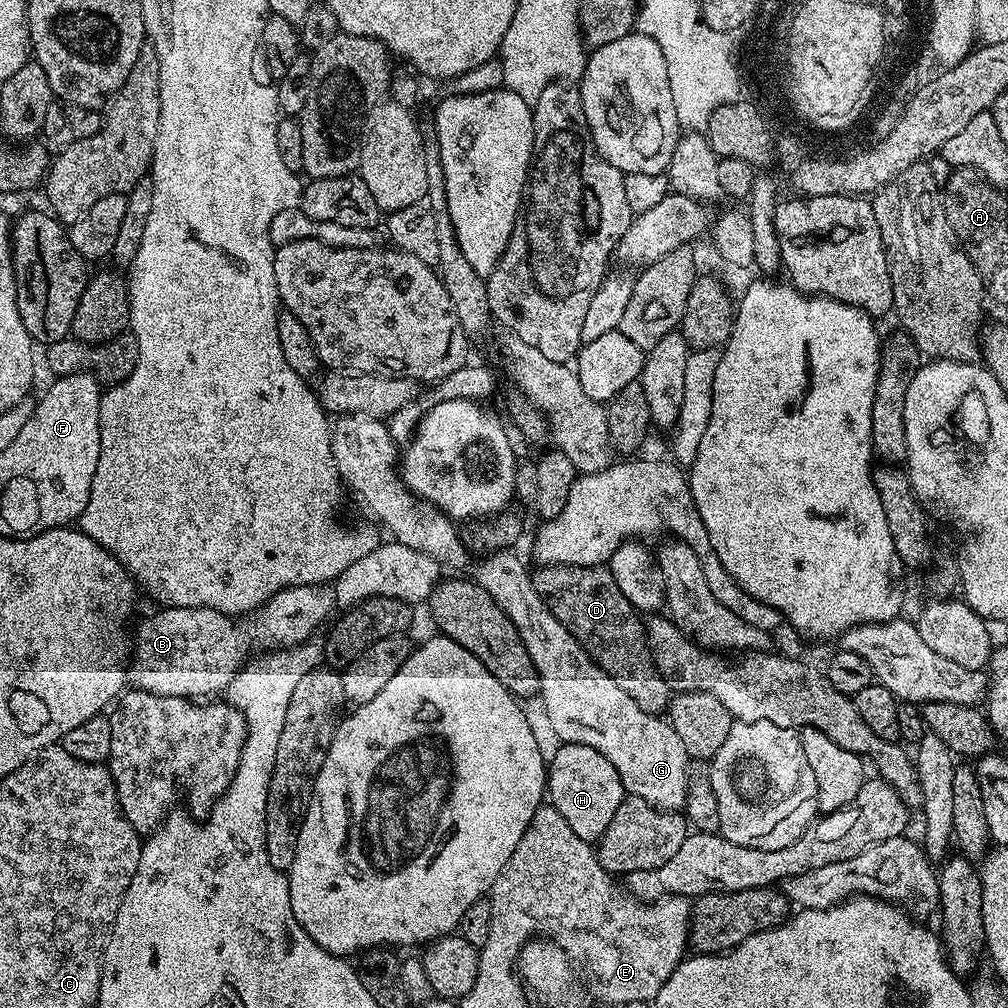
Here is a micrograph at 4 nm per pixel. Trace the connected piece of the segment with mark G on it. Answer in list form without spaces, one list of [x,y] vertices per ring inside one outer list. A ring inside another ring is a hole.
[[[512,550],[496,551],[485,555],[484,560],[476,568],[474,579],[482,585],[498,602],[498,606],[514,622],[526,650],[536,667],[536,673],[540,679],[538,700],[544,703],[544,716],[552,727],[552,732],[557,736],[557,741],[565,744],[585,744],[598,754],[610,758],[610,766],[618,770],[618,778],[622,778],[622,786],[629,796],[637,796],[650,806],[661,808],[664,812],[680,812],[686,798],[686,786],[688,785],[688,766],[690,757],[686,754],[686,746],[682,746],[678,734],[672,729],[667,719],[650,714],[614,682],[602,669],[597,668],[596,663],[589,658],[586,650],[577,640],[572,637],[570,630],[550,614],[544,599],[534,590],[530,568],[527,568]]]

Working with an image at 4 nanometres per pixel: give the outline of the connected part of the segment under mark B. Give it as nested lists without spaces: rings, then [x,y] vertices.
[[[303,584],[298,588],[283,588],[278,594],[274,594],[258,610],[258,614],[249,615],[247,618],[233,619],[231,616],[222,614],[218,610],[209,608],[164,608],[157,616],[148,616],[140,625],[134,628],[134,651],[130,656],[130,663],[126,669],[126,680],[133,689],[150,694],[162,694],[163,696],[187,696],[189,698],[212,698],[215,692],[223,693],[230,686],[230,682],[239,674],[246,661],[253,655],[252,647],[264,647],[264,650],[287,650],[297,644],[302,644],[313,639],[312,631],[323,622],[332,612],[332,596],[320,586]]]

